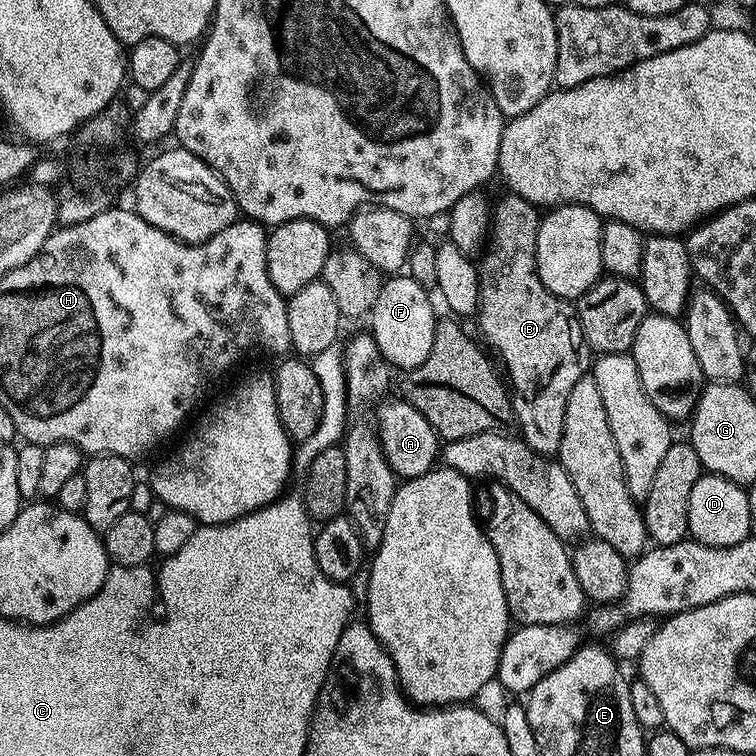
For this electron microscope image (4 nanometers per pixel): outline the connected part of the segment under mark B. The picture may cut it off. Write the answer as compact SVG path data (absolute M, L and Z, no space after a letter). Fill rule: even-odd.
M509 191L490 212L490 239L483 249L484 261L479 261L480 307L478 321L483 343L494 353L495 359L504 363L503 375L510 385L512 409L516 415L515 427L521 440L539 455L555 457L562 442L562 426L566 418L566 402L570 390L590 368L590 349L582 334L580 320L576 316L573 301L554 295L536 272L536 239L540 229L542 212L518 193Z

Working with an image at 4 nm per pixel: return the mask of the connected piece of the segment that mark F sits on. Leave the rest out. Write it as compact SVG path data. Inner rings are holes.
M396 274L385 279L370 313L370 331L378 350L388 359L393 369L411 370L426 362L434 342L438 313L432 309L429 289L423 288L413 276Z

